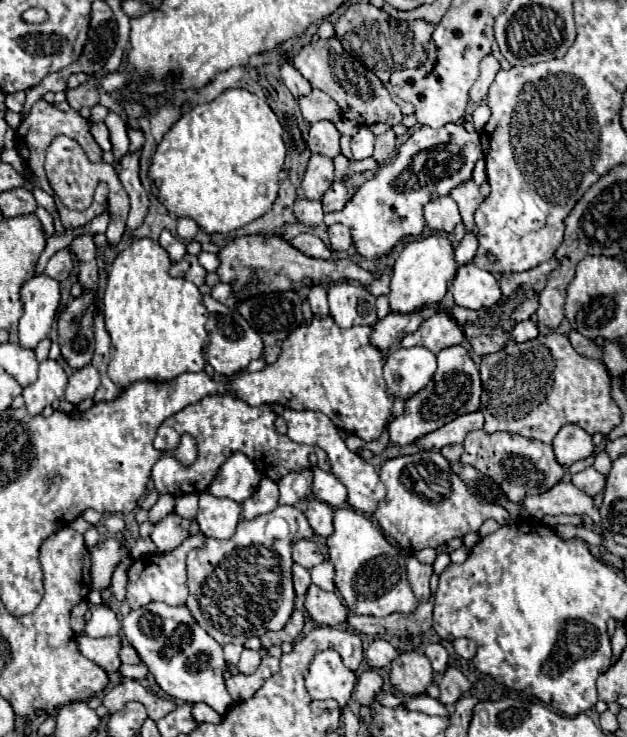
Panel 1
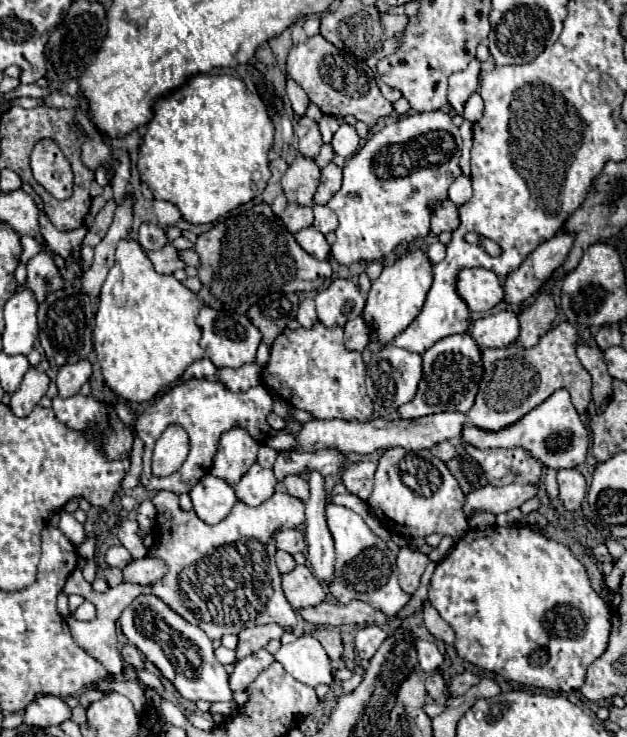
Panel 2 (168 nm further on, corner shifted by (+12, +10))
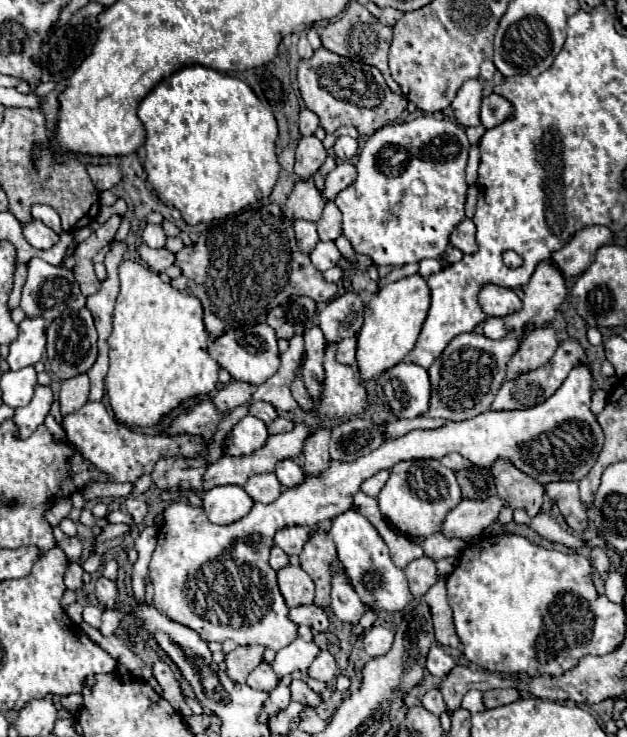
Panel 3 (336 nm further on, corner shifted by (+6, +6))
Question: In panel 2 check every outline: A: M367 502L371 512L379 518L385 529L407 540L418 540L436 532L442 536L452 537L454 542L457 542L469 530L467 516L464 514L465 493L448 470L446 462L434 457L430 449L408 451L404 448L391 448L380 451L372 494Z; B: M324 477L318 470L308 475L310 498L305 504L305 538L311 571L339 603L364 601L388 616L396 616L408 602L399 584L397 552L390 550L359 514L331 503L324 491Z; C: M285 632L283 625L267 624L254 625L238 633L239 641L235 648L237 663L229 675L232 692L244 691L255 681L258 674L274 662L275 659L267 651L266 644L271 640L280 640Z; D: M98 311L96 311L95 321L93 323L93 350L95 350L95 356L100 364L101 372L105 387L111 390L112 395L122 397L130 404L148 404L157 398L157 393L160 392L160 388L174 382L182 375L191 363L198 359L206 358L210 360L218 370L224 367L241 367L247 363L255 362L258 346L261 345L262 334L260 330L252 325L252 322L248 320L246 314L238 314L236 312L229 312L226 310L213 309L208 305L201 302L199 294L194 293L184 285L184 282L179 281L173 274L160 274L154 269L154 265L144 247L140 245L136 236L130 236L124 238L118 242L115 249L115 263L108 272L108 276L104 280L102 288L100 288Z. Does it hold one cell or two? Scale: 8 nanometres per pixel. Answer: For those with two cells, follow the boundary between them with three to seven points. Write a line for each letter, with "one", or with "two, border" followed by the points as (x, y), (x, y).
A: one
B: two, border (329, 501), (326, 503), (324, 515), (333, 540), (334, 559), (331, 581), (326, 585)
C: two, border (265, 648), (262, 647), (237, 660)
D: two, border (203, 304), (199, 308), (196, 324), (200, 329), (199, 346), (203, 350), (205, 357)

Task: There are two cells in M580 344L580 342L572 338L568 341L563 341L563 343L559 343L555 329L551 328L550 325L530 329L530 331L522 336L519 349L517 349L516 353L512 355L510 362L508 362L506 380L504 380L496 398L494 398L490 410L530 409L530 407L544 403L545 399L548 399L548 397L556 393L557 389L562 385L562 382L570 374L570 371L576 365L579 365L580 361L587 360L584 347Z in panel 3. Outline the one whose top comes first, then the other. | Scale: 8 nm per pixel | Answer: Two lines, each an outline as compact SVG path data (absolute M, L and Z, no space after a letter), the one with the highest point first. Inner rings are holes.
M550 325L530 329L522 336L519 349L508 362L506 380L512 381L524 373L547 365L558 347L559 339Z
M570 338L568 341L559 343L558 350L552 356L547 365L543 365L540 369L530 371L520 375L520 377L510 380L504 380L502 387L499 389L496 398L490 406L490 410L514 410L514 409L530 409L535 405L544 403L545 399L551 397L560 388L562 382L568 377L570 371L579 365L580 361L587 360L584 347L580 345L576 339Z

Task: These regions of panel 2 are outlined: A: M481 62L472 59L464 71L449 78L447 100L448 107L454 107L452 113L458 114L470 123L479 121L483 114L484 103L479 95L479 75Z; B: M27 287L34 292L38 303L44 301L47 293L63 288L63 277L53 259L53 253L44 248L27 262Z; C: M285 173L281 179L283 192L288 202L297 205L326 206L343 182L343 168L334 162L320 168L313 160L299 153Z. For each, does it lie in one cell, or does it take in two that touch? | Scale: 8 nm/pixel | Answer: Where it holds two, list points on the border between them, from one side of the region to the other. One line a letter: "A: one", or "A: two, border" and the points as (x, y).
A: two, border (477, 91), (463, 104), (461, 116)
B: one
C: two, border (321, 168), (320, 180), (312, 195), (313, 203)

